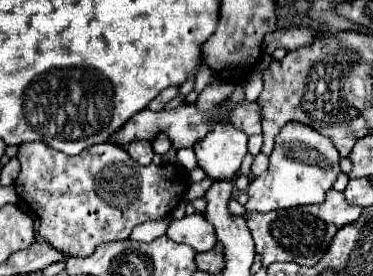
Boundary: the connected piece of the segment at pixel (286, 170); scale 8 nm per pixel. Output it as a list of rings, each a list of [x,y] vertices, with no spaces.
[[[288,122],[276,136],[276,144],[270,154],[270,168],[250,182],[248,202],[244,208],[250,212],[272,212],[280,208],[320,204],[324,202],[324,194],[332,188],[338,174],[340,154],[336,154],[332,142],[310,126]]]

